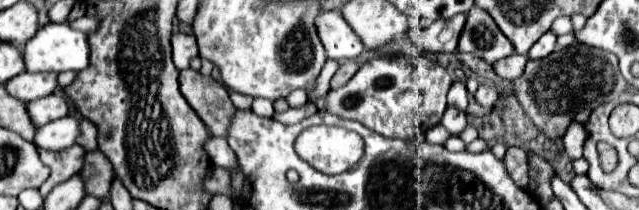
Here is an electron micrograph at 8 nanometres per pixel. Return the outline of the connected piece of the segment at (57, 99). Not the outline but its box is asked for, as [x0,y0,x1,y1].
[28,92,68,128]

